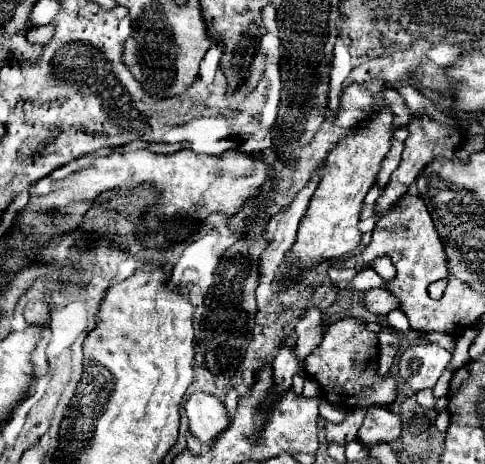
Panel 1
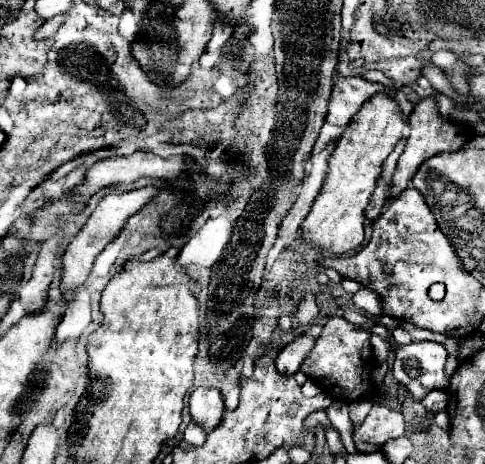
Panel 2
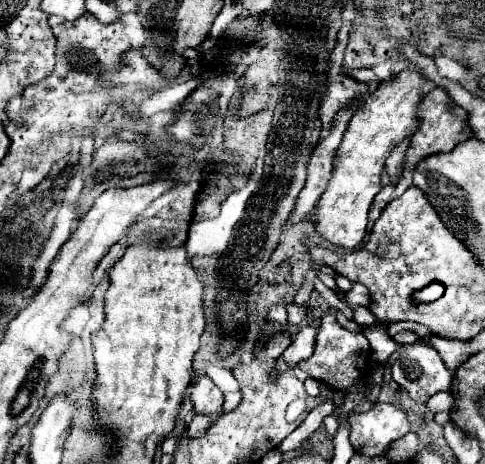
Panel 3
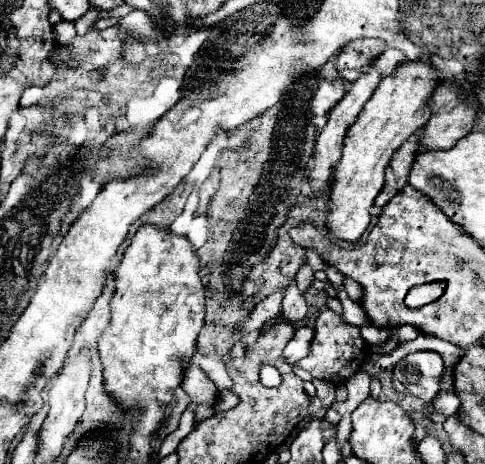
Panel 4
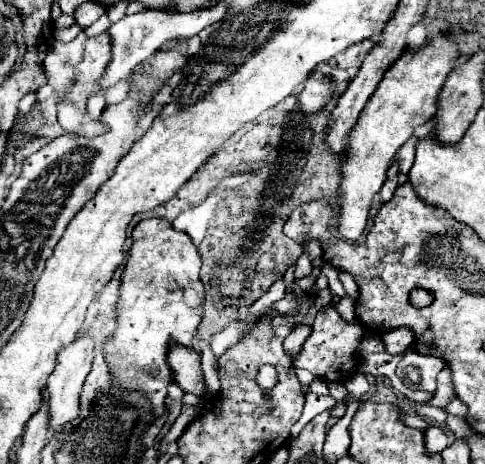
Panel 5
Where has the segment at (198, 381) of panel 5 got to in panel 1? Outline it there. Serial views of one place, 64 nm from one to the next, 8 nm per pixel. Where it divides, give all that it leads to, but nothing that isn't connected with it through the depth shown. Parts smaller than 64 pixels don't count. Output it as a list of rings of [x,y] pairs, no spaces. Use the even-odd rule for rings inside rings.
[[[194,392],[184,404],[184,408],[190,420],[190,432],[202,444],[212,444],[212,440],[220,434],[220,430],[228,426],[226,408],[214,394]]]

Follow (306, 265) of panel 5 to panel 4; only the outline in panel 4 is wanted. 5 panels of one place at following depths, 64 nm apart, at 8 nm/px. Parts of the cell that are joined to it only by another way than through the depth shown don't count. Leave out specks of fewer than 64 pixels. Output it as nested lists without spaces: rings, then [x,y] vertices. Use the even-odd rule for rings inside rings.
[[[302,264],[302,266],[300,266],[300,270],[298,270],[298,272],[296,272],[296,276],[294,276],[298,290],[300,290],[300,292],[304,292],[304,290],[310,286],[312,278],[314,278],[314,270],[312,270],[308,264]]]

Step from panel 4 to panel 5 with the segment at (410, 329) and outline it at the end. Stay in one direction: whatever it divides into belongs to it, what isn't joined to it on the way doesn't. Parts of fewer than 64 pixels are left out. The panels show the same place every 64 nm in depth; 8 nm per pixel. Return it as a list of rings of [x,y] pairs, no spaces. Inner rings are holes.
[[[398,328],[398,330],[392,330],[383,334],[381,339],[385,345],[385,351],[388,354],[400,356],[400,354],[404,354],[412,346],[414,334],[408,328]]]

